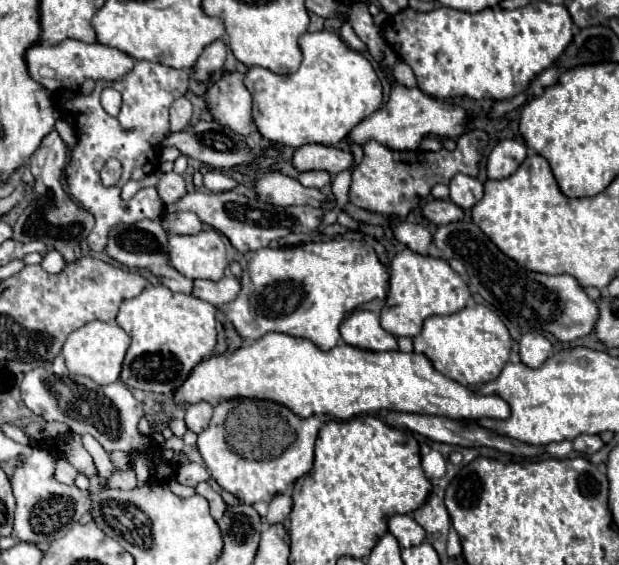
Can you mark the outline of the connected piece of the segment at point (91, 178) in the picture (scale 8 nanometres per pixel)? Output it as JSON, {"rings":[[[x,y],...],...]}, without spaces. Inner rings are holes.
{"rings":[[[135,61],[135,67],[119,81],[97,81],[95,89],[89,95],[83,95],[79,89],[61,89],[55,93],[55,101],[59,107],[61,119],[71,117],[73,127],[77,129],[77,145],[79,149],[71,151],[71,161],[65,169],[67,183],[71,197],[81,203],[89,213],[95,215],[95,227],[89,233],[87,241],[91,251],[105,251],[107,235],[111,227],[115,225],[131,225],[141,219],[161,219],[163,217],[163,201],[159,199],[159,193],[155,187],[141,189],[133,199],[123,201],[121,199],[121,187],[129,179],[143,179],[145,175],[153,173],[157,163],[157,149],[161,141],[171,133],[169,129],[169,105],[173,99],[185,95],[189,85],[187,71],[171,69],[159,63],[151,61]],[[111,85],[117,89],[123,97],[123,105],[117,117],[111,117],[105,113],[105,109],[99,103],[101,89]],[[107,159],[119,159],[123,165],[123,175],[117,185],[103,187],[99,179],[99,171],[105,165]]]}

